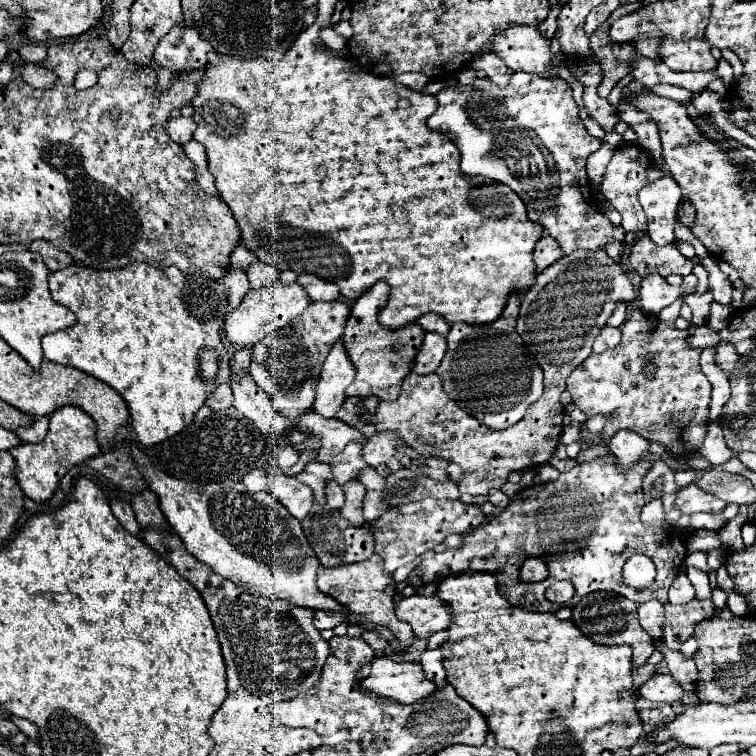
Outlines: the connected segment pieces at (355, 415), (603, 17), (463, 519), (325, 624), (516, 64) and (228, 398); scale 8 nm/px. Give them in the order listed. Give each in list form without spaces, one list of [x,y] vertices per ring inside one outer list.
[[[347,398],[341,410],[337,412],[337,420],[361,430],[363,436],[371,438],[375,434],[375,408],[379,400],[369,398]]]
[[[605,8],[605,10],[601,10],[601,14],[597,14],[597,16],[593,11],[588,14],[584,26],[585,33],[588,37],[594,34],[599,26],[607,21],[609,14],[611,14],[613,10],[615,10],[615,8]]]
[[[429,497],[418,503],[417,509],[415,509],[415,502],[390,507],[387,514],[381,516],[381,520],[371,524],[373,536],[377,540],[375,552],[383,558],[385,570],[389,574],[393,574],[399,566],[405,566],[405,564],[413,562],[417,556],[431,550],[433,546],[441,544],[449,534],[463,534],[467,530],[475,530],[485,520],[479,506],[465,504],[460,499],[435,499]]]
[[[317,612],[315,614],[315,626],[317,630],[325,630],[325,628],[335,628],[337,624],[345,622],[345,614],[343,612]]]
[[[511,26],[507,30],[497,32],[491,38],[489,52],[495,52],[513,72],[531,72],[531,74],[555,74],[557,68],[553,66],[553,52],[551,40],[547,40],[537,28],[531,26]]]
[[[221,384],[217,386],[217,390],[207,398],[205,402],[209,408],[213,410],[223,410],[223,408],[229,408],[233,404],[233,392],[229,388],[229,384]]]

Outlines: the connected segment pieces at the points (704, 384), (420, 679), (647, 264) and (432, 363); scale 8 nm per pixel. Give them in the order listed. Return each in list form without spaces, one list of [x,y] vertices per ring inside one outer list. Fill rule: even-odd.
[[[639,308],[633,310],[621,326],[623,338],[619,346],[615,346],[613,350],[605,350],[601,354],[591,354],[581,366],[577,366],[577,370],[573,370],[573,374],[567,378],[567,392],[571,394],[571,402],[587,416],[608,416],[608,421],[600,432],[606,443],[619,430],[633,430],[649,442],[661,442],[671,456],[683,458],[697,452],[707,434],[711,384],[703,376],[699,366],[701,350],[687,342],[693,336],[691,328],[677,330],[675,322],[663,322],[651,316],[657,314],[645,314]],[[649,362],[655,364],[655,376],[645,376],[645,366]]]
[[[375,658],[371,674],[361,686],[363,690],[393,698],[401,704],[413,704],[437,690],[419,662],[393,662],[391,658]]]
[[[643,236],[633,244],[629,264],[639,272],[639,276],[663,272],[669,270],[669,266],[673,266],[673,274],[679,276],[687,276],[693,272],[693,262],[681,256],[675,244],[657,246],[651,242],[649,236]]]
[[[425,334],[425,340],[417,352],[417,358],[413,360],[411,372],[415,374],[433,374],[437,366],[441,364],[441,358],[445,356],[447,342],[439,334]]]

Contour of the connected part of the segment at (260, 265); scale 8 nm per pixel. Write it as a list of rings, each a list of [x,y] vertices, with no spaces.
[[[255,262],[247,270],[247,278],[251,282],[251,288],[261,288],[273,284],[273,280],[279,280],[279,272],[275,266],[265,264],[265,262]]]

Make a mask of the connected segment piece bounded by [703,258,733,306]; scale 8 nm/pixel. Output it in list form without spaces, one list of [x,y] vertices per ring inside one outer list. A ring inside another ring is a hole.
[[[715,258],[703,260],[703,266],[709,272],[709,284],[713,288],[715,302],[719,302],[723,306],[729,306],[731,304],[731,292],[733,292],[733,286],[731,286],[729,278],[719,270],[719,264],[717,264]]]

